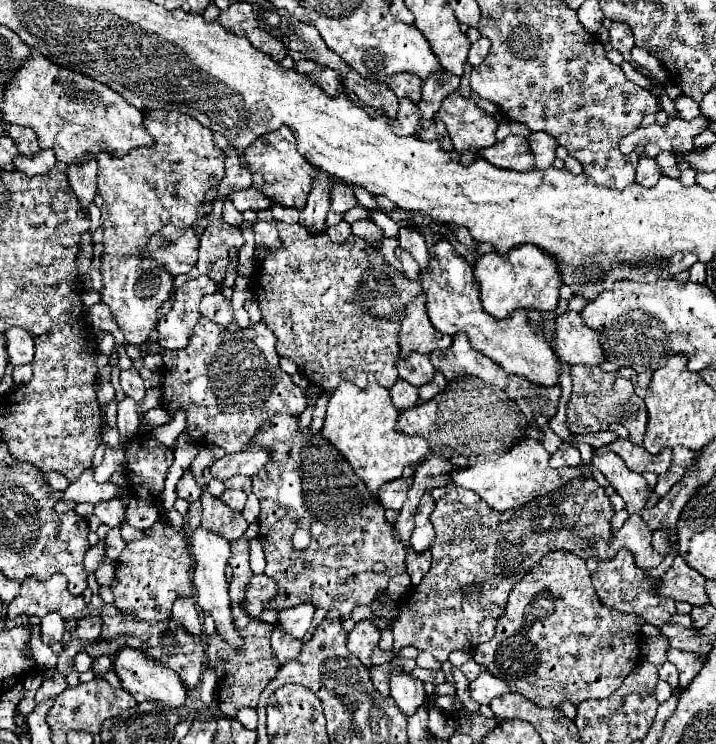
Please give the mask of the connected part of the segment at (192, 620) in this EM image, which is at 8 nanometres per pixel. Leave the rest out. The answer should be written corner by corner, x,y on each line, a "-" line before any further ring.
180,597
180,601
176,601
172,609
172,619
194,635
202,633
202,623
200,623
200,615
198,615
194,597

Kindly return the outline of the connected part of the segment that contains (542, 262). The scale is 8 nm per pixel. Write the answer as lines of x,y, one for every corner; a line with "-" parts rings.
518,245
506,255
486,253
476,261
474,275
480,285
482,307
496,319
508,317
514,309
554,311
558,305
558,293
562,285
556,261
552,261
544,249
536,249
534,245

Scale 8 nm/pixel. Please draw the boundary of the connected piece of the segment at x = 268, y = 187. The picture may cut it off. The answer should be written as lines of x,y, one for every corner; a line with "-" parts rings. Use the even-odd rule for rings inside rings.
286,125
258,137
256,143
246,147
244,159
248,161
252,173
252,187
262,191
270,201
296,209
302,209
306,205
306,197
312,189
312,179
318,171
296,151
296,139

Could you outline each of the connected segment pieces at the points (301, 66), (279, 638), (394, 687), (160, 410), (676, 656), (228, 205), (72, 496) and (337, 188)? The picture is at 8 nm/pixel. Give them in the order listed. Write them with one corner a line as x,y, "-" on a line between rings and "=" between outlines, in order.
298,61
296,71
298,73
312,73
314,83
330,96
335,96
335,92
342,92
346,89
337,78
336,72
329,67
322,67
317,63
310,63
310,61
=
280,625
274,627
274,631
272,631
272,649
274,649
280,663
294,659
300,653
302,645
304,643
300,639
288,637
288,633
284,633
284,629
280,629
=
394,667
390,673
390,697
402,709
404,715
412,715
424,703
422,681
414,679
410,673
=
158,405
158,407
150,409
150,411
146,411
144,421
146,421
148,427
158,427
158,425
166,425
166,423
170,423
170,421
172,421
172,415
170,415
162,405
=
670,649
668,651
668,661
674,663
678,667
678,675
680,675
680,687
684,689
698,673
698,655
696,653
686,653
686,651
678,651
678,649
=
228,197
224,199
224,213
222,213
222,217
230,225
240,225
242,223
242,213
232,205
232,201
=
84,471
80,475
78,481
70,483
66,491
62,491
62,499
64,501
88,501
88,503
98,503
98,501
104,501
104,499
112,499
120,495
118,489
114,487
114,483
96,483
94,477
92,477
92,471
=
334,183
334,187
332,187
332,209
338,213
346,213
348,209
352,209
356,205
358,205
358,201
356,201
354,193
346,185

